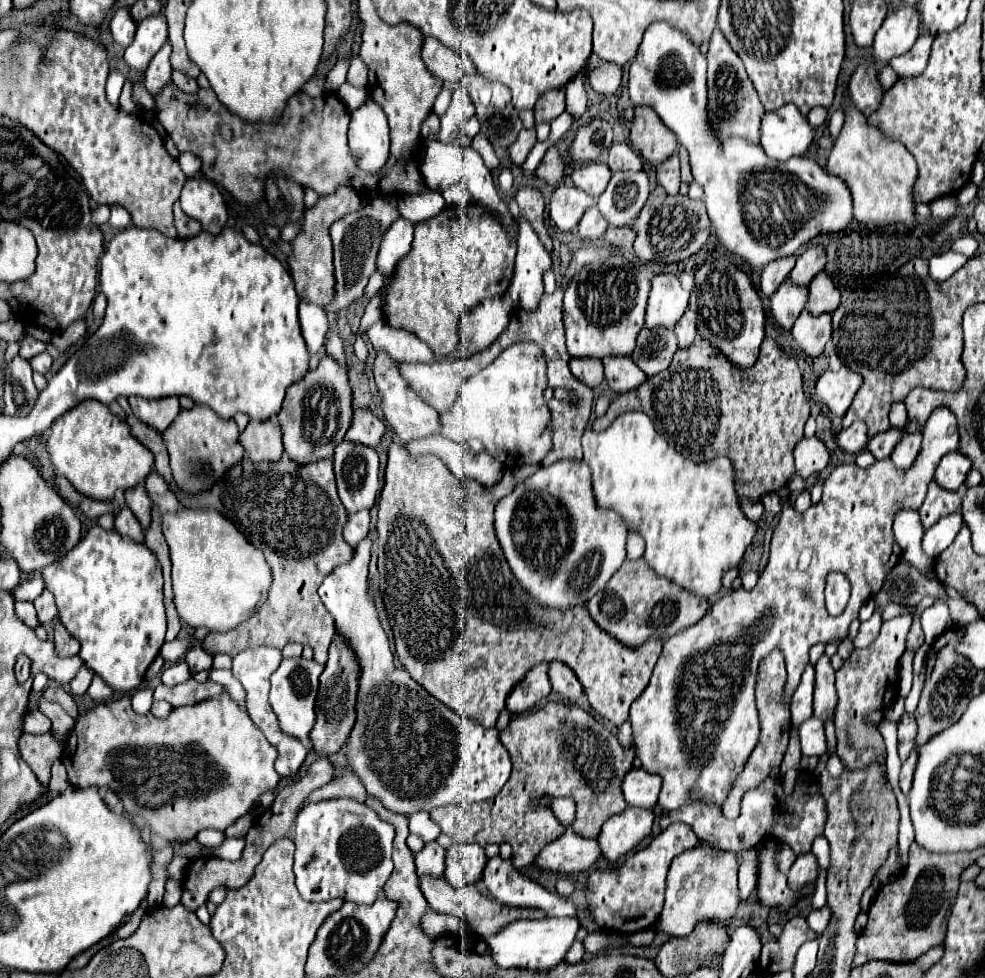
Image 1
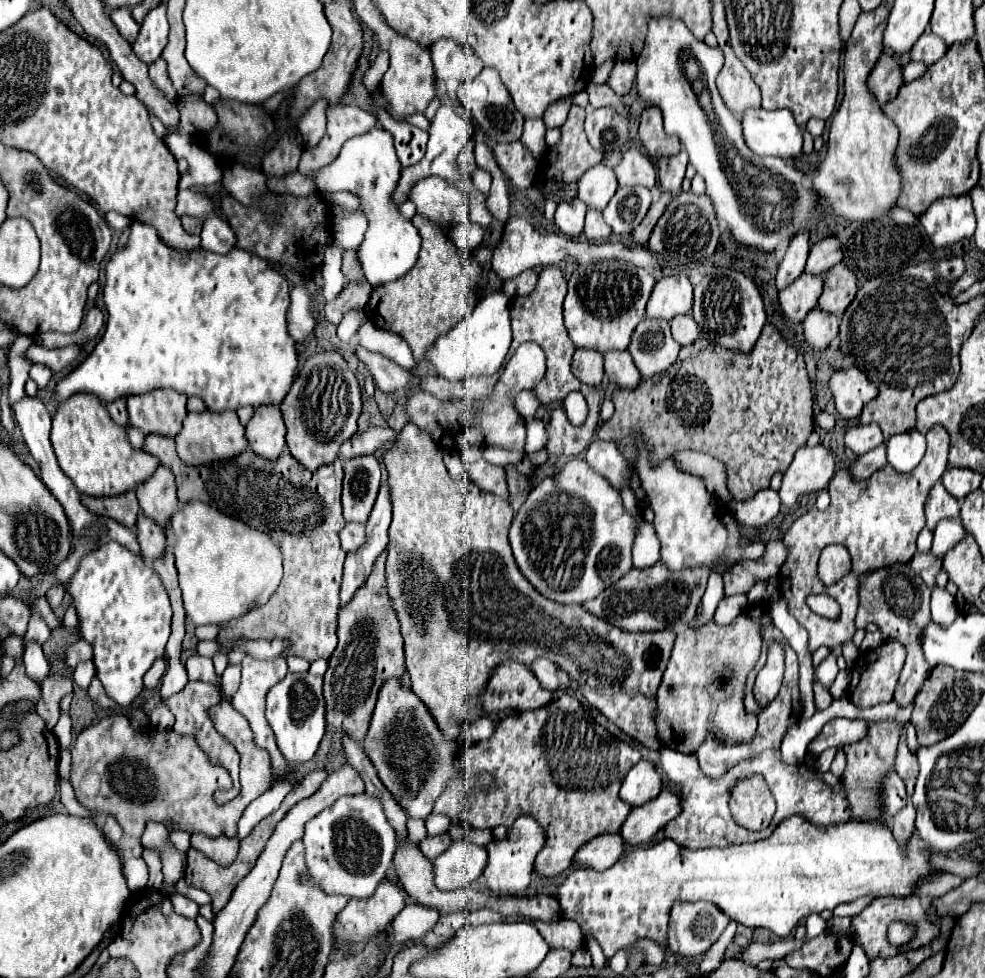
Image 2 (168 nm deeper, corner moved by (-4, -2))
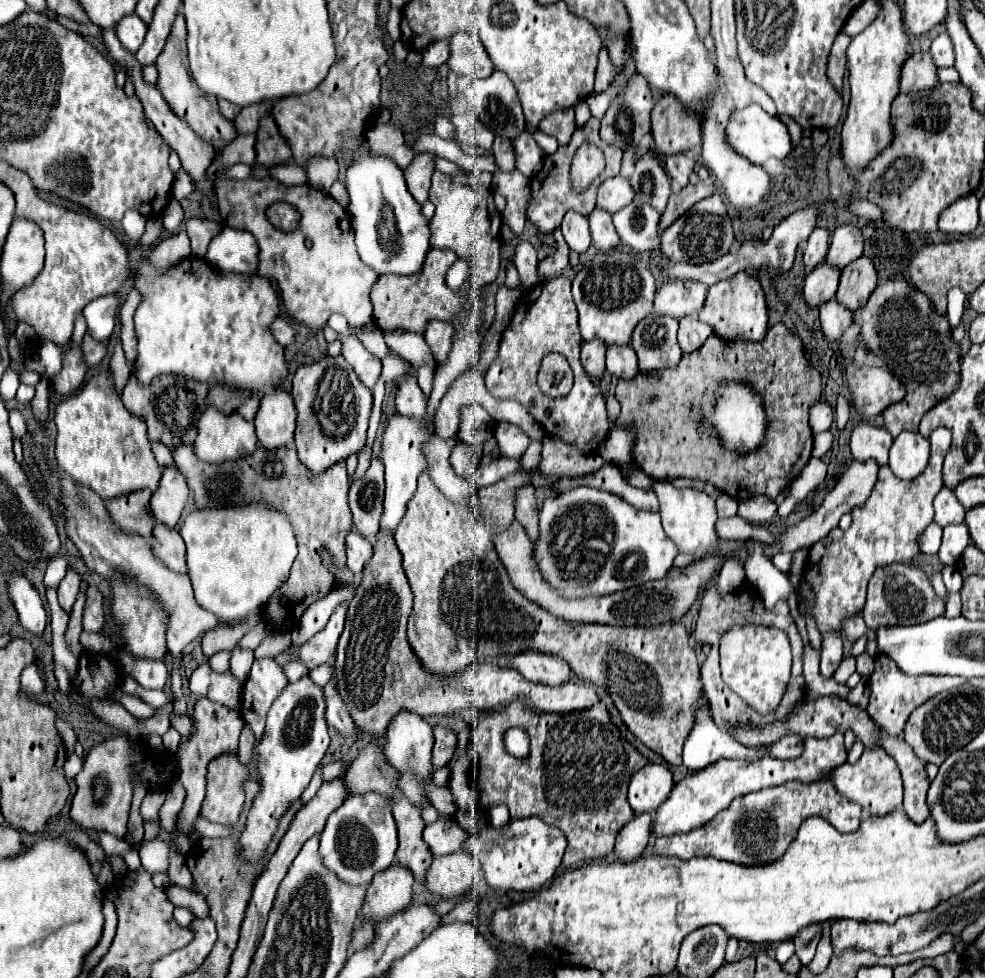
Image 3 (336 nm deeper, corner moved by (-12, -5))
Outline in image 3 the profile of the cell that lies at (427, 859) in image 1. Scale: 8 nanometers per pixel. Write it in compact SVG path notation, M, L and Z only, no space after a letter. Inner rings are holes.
M438 817L424 829L424 841L434 857L460 851L466 837L468 833L452 817Z

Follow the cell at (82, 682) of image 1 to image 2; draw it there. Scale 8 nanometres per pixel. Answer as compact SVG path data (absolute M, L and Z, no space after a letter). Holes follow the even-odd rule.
M84 662L82 666L78 664L78 668L74 670L72 678L74 678L74 682L76 682L76 684L78 684L82 690L88 690L88 686L90 686L90 682L92 682L94 674L96 674L94 664L92 664L92 662Z

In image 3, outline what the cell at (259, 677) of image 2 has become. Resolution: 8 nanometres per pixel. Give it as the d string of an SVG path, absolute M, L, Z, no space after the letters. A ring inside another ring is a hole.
M254 659L248 679L244 683L242 715L246 725L250 725L250 729L254 731L256 739L262 739L266 713L286 685L288 679L284 677L280 665L274 659Z

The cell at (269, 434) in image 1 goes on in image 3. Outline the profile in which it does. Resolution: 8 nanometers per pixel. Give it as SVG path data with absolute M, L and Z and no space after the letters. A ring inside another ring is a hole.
M274 389L260 399L256 415L256 435L264 449L278 449L294 439L296 407L292 395L284 389Z

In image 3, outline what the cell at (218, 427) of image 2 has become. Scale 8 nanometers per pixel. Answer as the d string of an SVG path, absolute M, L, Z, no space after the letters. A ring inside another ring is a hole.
M210 405L198 421L198 437L194 441L194 451L196 451L198 459L202 459L206 463L224 463L230 459L240 459L240 457L254 453L256 447L258 447L258 439L254 433L254 425L244 421L244 417L240 417L240 413L236 413L236 411L222 413Z

